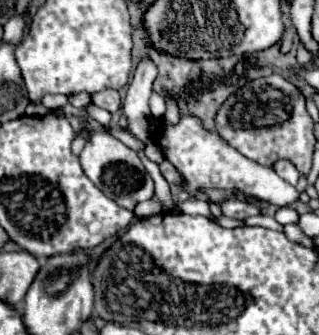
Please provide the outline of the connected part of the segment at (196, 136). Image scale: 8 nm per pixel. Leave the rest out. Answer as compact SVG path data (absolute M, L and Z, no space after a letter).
M182 117L180 123L174 125L174 127L172 125L162 125L158 133L160 135L156 137L156 143L162 145L164 157L186 179L186 183L188 183L186 191L220 187L228 193L242 191L246 195L252 195L256 199L268 201L270 205L278 205L278 207L284 207L284 205L290 205L290 203L298 201L296 189L290 183L286 183L282 177L278 177L274 169L262 167L262 165L246 159L236 149L226 145L220 139L220 135L216 135L214 131L206 131L196 117Z

